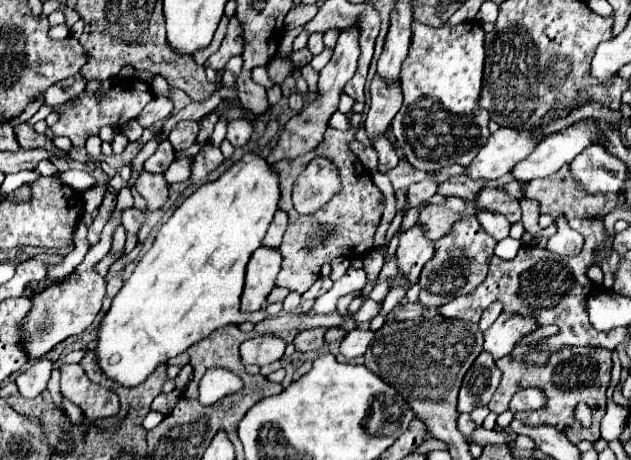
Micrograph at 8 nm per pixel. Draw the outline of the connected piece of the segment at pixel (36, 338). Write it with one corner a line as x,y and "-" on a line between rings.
130,189
118,191
116,209
114,209
112,217
108,219
108,223
104,225
104,231
100,235
100,241
90,247
90,251
86,253
84,261
74,269
72,277
66,279
66,281
60,281
60,283
54,283
50,287
46,287
44,291
40,291
38,295
34,295
30,299
32,301
32,307
30,307
28,315
22,321
22,349
26,351
26,357
30,361
40,359
44,353
48,353
54,345
58,345
60,341
68,339
70,335
82,333
86,327
92,325
92,321
100,313
102,299
104,299
104,293
106,293
106,281
104,281
104,277
100,277
96,273
96,265
110,251
110,247
112,247
112,235
114,235
116,227
122,223
120,221
122,211
128,209
128,207
132,207
132,203
134,203
134,199
132,199

